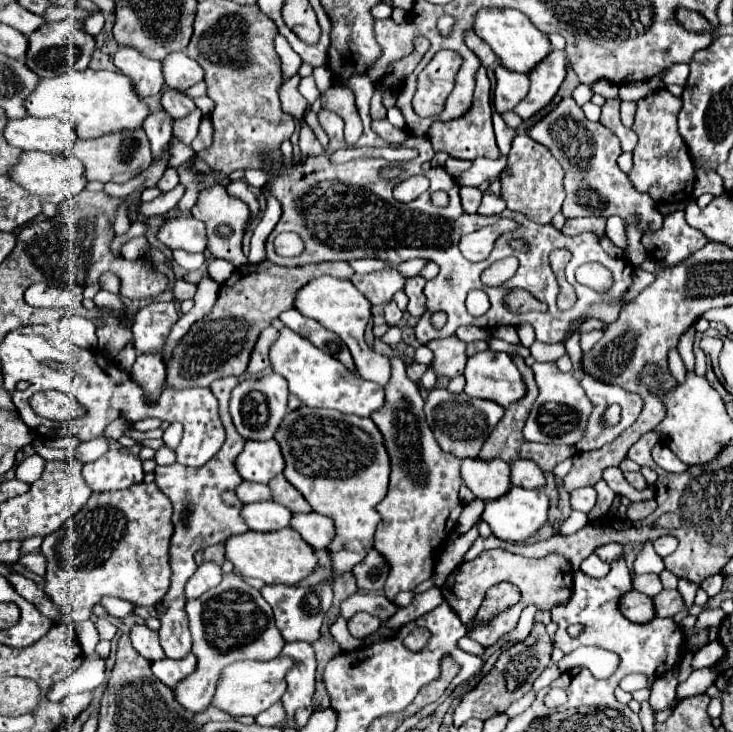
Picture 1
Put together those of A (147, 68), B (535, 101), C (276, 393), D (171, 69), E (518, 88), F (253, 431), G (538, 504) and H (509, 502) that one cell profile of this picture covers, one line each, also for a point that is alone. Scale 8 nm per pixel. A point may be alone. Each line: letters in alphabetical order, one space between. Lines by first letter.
A
B
C F
D
E
G H

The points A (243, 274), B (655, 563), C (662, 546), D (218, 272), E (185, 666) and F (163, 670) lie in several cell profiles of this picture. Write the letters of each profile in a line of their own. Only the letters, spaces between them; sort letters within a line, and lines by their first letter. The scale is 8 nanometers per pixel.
A
B
C
D
E F

